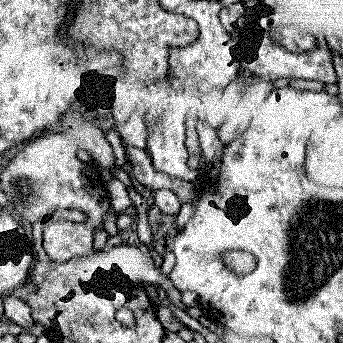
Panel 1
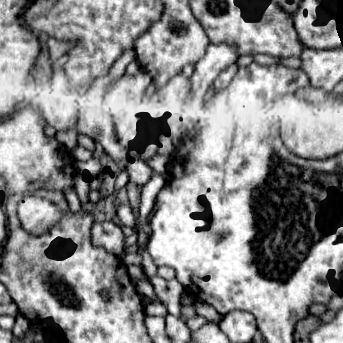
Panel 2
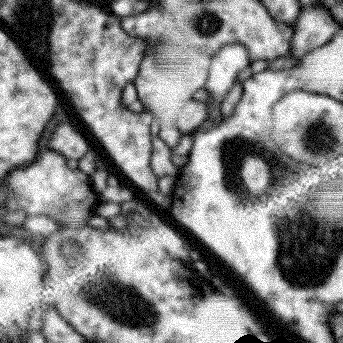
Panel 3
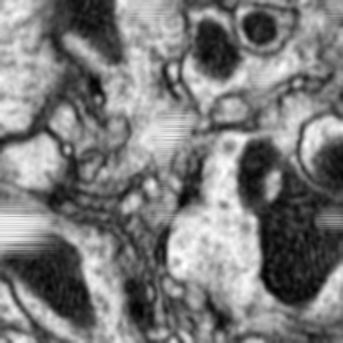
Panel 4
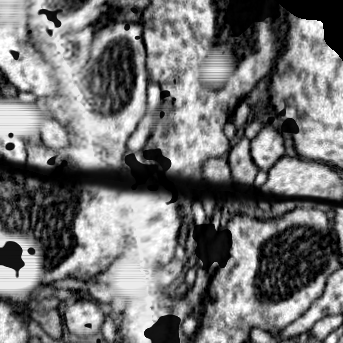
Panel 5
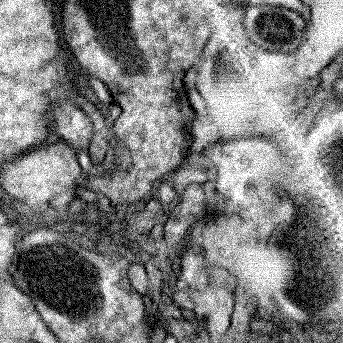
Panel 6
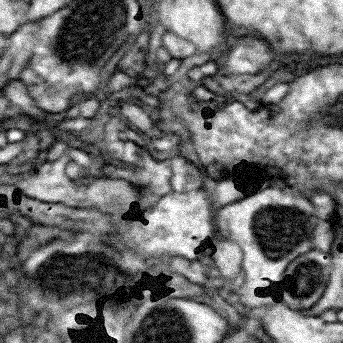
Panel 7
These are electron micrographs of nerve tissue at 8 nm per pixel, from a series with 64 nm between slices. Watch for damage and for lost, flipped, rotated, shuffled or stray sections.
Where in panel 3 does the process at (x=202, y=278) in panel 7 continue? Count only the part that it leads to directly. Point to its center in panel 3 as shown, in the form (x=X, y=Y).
(x=229, y=103)

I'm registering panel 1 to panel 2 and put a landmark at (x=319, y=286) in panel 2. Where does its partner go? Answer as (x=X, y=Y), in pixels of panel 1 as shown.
(x=341, y=314)

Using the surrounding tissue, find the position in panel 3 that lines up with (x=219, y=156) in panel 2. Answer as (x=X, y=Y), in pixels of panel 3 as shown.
(x=220, y=179)

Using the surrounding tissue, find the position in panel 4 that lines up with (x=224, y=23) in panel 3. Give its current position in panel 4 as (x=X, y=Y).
(x=275, y=33)

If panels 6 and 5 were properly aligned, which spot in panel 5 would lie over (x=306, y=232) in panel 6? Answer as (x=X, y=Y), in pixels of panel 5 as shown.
(x=50, y=190)

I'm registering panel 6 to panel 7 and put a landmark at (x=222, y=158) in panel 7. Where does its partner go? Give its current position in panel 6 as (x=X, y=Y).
(x=171, y=135)

